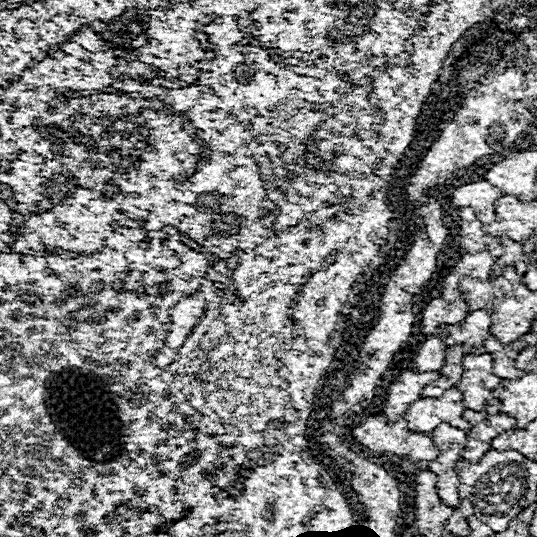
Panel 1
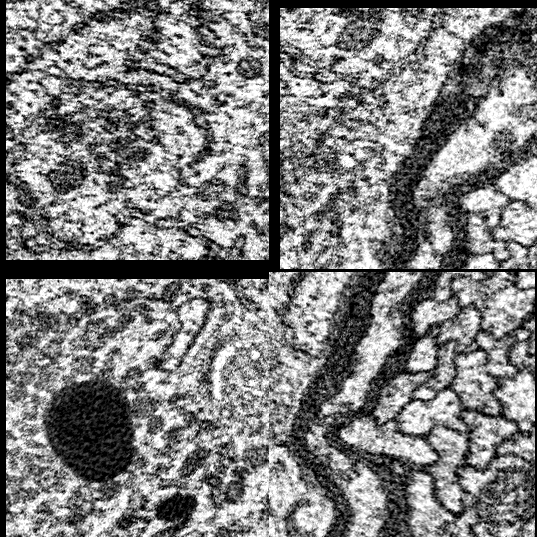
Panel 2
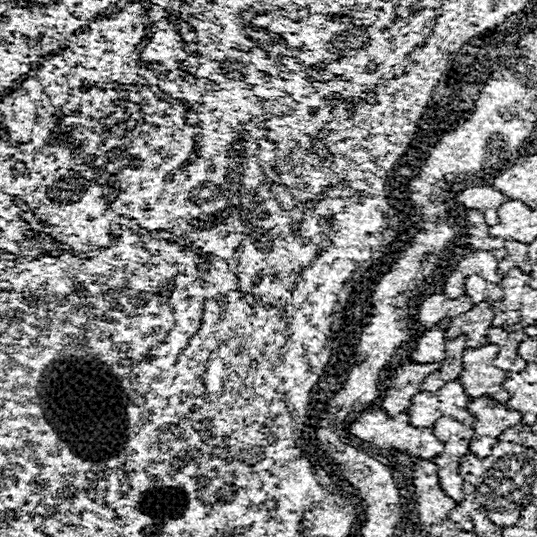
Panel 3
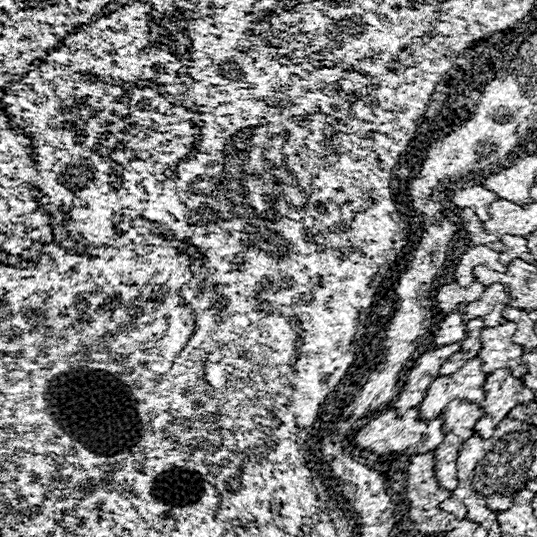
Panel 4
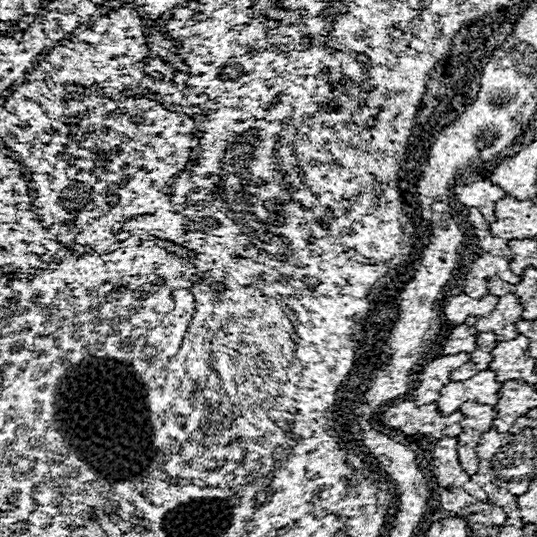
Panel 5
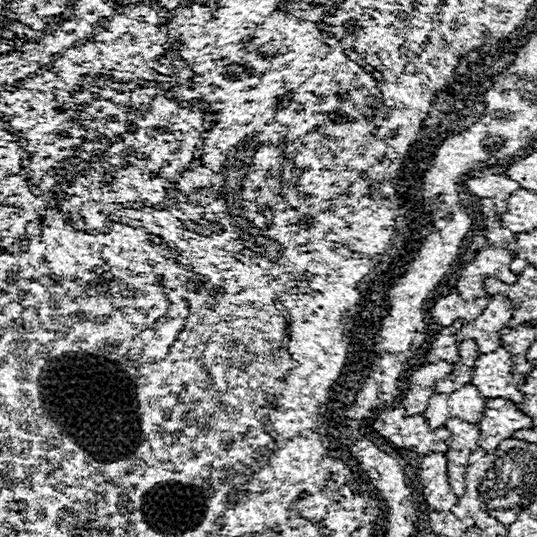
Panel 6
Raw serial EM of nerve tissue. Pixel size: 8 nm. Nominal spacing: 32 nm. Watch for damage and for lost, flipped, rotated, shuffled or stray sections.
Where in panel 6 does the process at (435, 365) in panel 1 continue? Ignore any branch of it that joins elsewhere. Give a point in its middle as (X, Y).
(446, 348)

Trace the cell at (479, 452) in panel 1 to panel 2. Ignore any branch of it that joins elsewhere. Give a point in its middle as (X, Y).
(487, 433)

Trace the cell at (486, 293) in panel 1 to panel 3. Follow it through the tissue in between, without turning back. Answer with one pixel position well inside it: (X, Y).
(516, 306)

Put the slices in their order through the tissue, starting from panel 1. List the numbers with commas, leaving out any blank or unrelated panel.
1, 2, 3, 4, 5, 6

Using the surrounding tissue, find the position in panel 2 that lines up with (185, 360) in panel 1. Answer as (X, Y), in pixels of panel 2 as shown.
(193, 360)

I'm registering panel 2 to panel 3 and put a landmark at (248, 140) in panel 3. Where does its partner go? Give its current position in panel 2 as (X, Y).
(258, 136)

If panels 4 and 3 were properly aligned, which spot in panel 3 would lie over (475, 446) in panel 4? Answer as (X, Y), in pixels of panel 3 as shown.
(477, 462)

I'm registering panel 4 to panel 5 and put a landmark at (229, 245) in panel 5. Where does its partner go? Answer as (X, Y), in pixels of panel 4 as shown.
(232, 245)

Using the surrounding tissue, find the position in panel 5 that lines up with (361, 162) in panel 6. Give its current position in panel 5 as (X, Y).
(367, 158)

